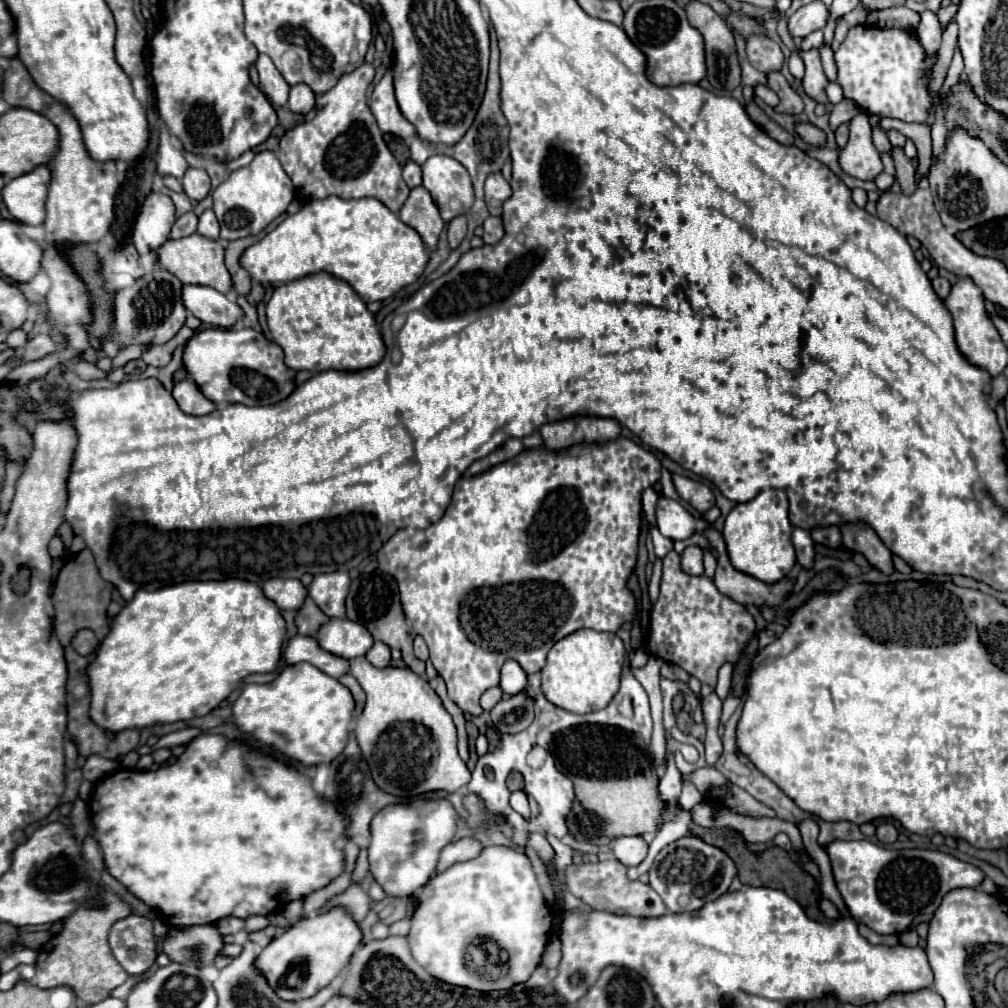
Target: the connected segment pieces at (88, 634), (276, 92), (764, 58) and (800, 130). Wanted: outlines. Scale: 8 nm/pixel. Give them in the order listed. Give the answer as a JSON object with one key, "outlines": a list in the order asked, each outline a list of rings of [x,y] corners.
{"outlines":[[[[82,629],[82,631],[72,639],[72,645],[74,645],[74,649],[76,649],[80,655],[90,655],[90,653],[98,647],[98,639],[96,639],[96,635],[94,635],[90,629]]],[[[260,55],[256,61],[256,69],[259,75],[259,88],[270,99],[272,105],[286,105],[288,103],[288,93],[290,85],[286,79],[280,75],[280,71],[274,67],[272,59],[268,55]]],[[[750,35],[746,39],[746,55],[752,67],[756,67],[762,73],[768,71],[776,71],[782,67],[784,55],[778,47],[778,43],[774,43],[768,35]]],[[[798,123],[796,125],[796,133],[810,145],[814,147],[824,147],[826,145],[826,133],[818,127],[814,127],[812,123]]]]}

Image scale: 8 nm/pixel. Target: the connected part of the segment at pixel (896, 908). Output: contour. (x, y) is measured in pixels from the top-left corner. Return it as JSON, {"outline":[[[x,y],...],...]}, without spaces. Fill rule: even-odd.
{"outline":[[[834,841],[828,845],[832,871],[842,899],[854,921],[866,923],[882,935],[902,933],[920,913],[934,913],[942,897],[956,887],[976,887],[984,873],[942,851],[904,849],[894,851],[872,841]]]}

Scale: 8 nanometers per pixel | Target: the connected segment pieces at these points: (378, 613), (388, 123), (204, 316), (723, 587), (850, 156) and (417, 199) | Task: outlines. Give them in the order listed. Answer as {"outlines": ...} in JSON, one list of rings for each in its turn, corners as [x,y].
{"outlines":[[[[374,569],[372,573],[366,573],[366,575],[356,577],[352,581],[352,587],[350,587],[350,593],[348,593],[348,599],[346,599],[346,613],[348,613],[348,619],[350,621],[356,621],[356,623],[364,625],[372,633],[372,637],[376,641],[382,641],[382,643],[386,643],[392,649],[398,647],[402,651],[404,663],[414,673],[418,673],[420,677],[424,677],[424,661],[416,659],[414,653],[412,653],[414,631],[408,625],[406,615],[402,611],[398,583],[396,583],[396,579],[392,575],[388,575],[388,573],[380,571],[380,569]]],[[[386,71],[384,77],[376,83],[372,97],[370,97],[370,109],[376,117],[378,127],[384,133],[392,133],[400,139],[410,139],[416,135],[414,125],[402,115],[396,97],[394,97],[394,85],[392,85],[392,71]]],[[[184,285],[182,301],[192,315],[212,327],[234,327],[244,317],[238,303],[210,287]]],[[[706,529],[704,537],[716,547],[718,551],[718,567],[714,575],[714,583],[720,593],[728,595],[736,603],[742,605],[756,605],[756,607],[778,607],[790,593],[796,579],[780,579],[776,583],[762,583],[742,571],[736,571],[726,555],[726,545],[722,535],[716,529]]],[[[860,113],[850,121],[850,141],[840,153],[840,167],[858,179],[872,181],[882,171],[880,153],[872,145],[868,115]]],[[[420,185],[410,191],[410,197],[406,199],[404,207],[400,209],[400,219],[420,233],[420,237],[428,249],[436,247],[438,235],[444,229],[444,221],[438,213],[438,207],[434,205],[430,193],[426,191],[426,187]]]]}

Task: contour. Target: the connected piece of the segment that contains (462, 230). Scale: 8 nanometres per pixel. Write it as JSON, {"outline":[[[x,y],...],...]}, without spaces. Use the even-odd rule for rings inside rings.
{"outline":[[[464,215],[454,217],[448,223],[448,241],[450,241],[450,247],[456,249],[460,245],[460,241],[464,239],[464,235],[466,235],[466,217]]]}

